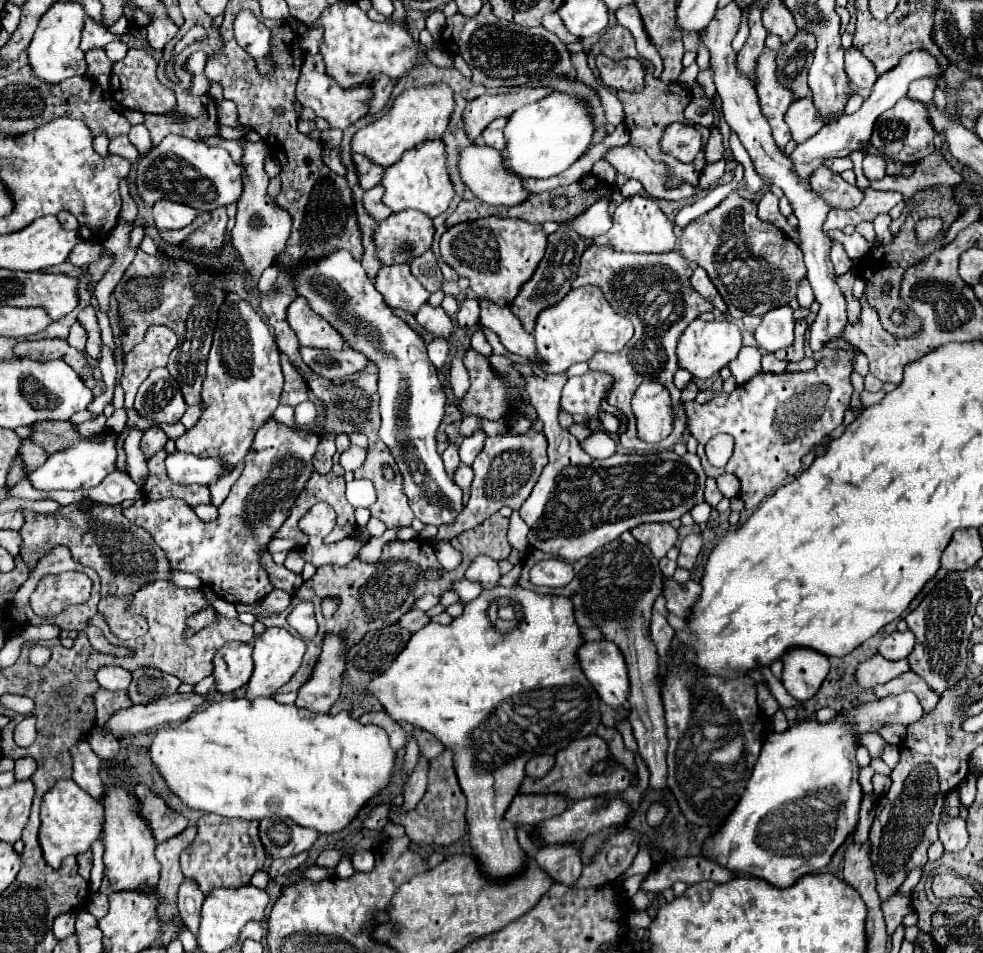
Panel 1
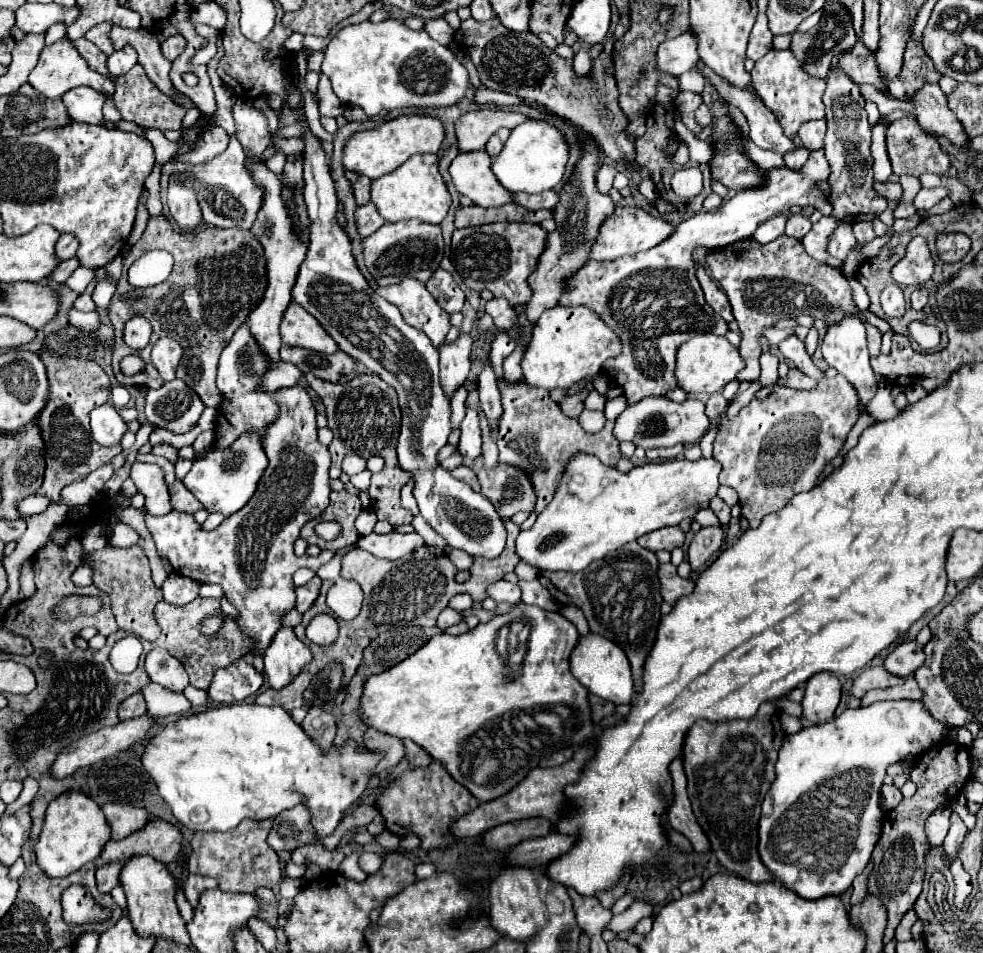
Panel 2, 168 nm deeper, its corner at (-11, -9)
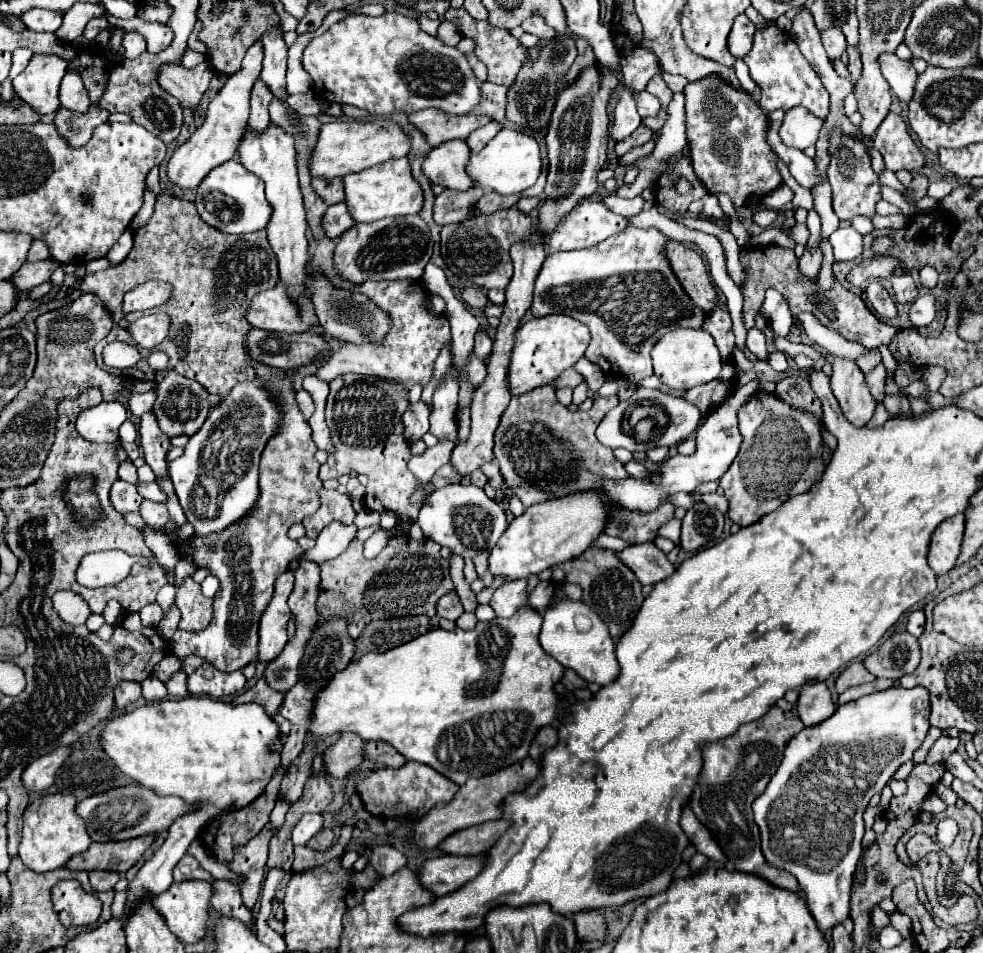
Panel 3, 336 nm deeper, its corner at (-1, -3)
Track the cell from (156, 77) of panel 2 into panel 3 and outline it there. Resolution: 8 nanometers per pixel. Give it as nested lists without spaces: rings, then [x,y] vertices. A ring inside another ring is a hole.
[[[208,61],[200,63],[194,69],[186,69],[182,65],[162,65],[162,69],[158,69],[158,85],[162,85],[166,93],[176,97],[182,107],[190,109],[194,109],[204,97],[212,77],[214,71],[210,69]]]

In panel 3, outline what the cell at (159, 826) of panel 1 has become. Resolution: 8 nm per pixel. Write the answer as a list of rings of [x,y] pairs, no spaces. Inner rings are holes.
[[[134,837],[134,841],[110,841],[110,845],[92,843],[84,853],[74,855],[66,867],[68,869],[106,869],[116,873],[126,873],[154,843],[154,837]]]

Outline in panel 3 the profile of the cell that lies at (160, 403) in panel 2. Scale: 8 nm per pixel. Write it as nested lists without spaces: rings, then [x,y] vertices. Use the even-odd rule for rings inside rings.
[[[166,371],[164,379],[160,383],[156,383],[156,401],[152,405],[152,411],[158,419],[160,429],[168,435],[168,437],[176,437],[176,435],[194,435],[202,423],[208,417],[208,393],[204,391],[204,387],[198,381],[180,377],[174,371]]]

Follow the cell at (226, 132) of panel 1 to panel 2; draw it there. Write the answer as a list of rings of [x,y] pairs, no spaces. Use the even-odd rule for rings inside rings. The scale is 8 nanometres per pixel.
[[[210,127],[206,131],[202,131],[202,135],[196,141],[196,147],[190,149],[188,153],[176,157],[174,161],[191,163],[193,165],[200,164],[205,161],[214,159],[216,155],[224,153],[224,149],[228,147],[228,133],[222,127]]]

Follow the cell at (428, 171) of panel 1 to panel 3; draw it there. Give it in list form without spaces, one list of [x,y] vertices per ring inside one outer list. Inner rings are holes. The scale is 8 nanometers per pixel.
[[[402,157],[398,161],[386,161],[382,165],[374,165],[360,173],[350,173],[344,177],[346,205],[352,217],[358,223],[370,223],[382,217],[398,217],[398,215],[416,215],[424,205],[424,195],[420,183],[412,177],[410,159]]]

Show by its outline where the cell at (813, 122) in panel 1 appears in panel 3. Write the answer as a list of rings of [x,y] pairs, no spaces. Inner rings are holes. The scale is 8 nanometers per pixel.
[[[794,107],[786,111],[784,123],[780,127],[780,137],[786,141],[786,145],[796,149],[806,149],[818,141],[818,133],[822,129],[824,121],[820,117],[814,117],[814,113]]]

